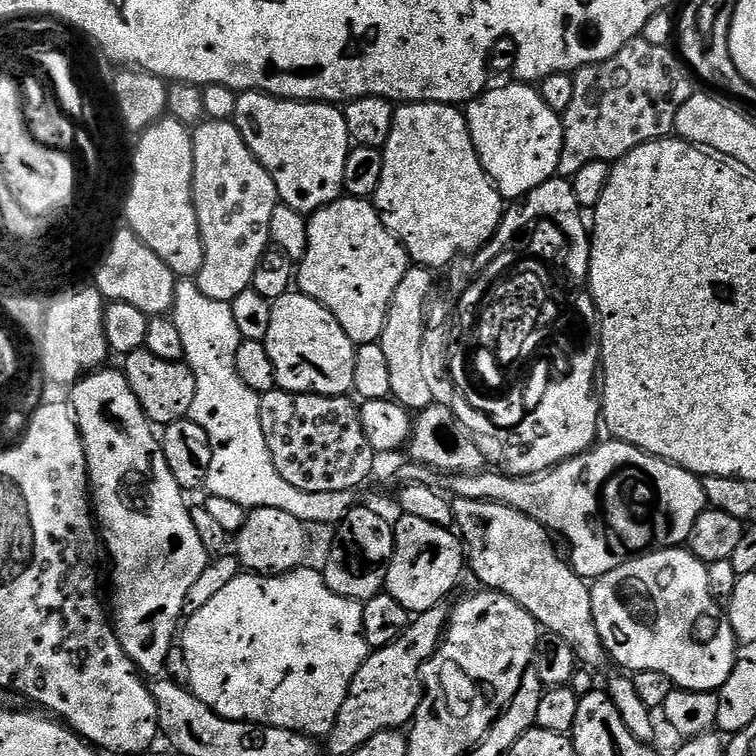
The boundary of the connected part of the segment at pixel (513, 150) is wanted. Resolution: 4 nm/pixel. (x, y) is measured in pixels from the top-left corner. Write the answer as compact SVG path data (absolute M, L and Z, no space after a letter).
M511 83L481 92L467 105L466 115L474 150L486 174L505 201L516 202L557 175L564 122L561 113L550 110L542 102L539 91L531 83Z

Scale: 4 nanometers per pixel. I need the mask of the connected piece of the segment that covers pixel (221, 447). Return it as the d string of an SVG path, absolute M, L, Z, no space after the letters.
M180 278L176 282L176 293L170 313L178 326L182 337L183 363L194 374L196 389L194 390L194 406L190 406L188 416L206 430L212 447L210 458L210 474L207 491L212 494L240 494L236 492L292 492L290 482L274 470L274 458L270 458L270 450L266 446L266 434L262 434L262 418L260 417L261 393L250 390L242 378L238 378L236 359L241 338L238 326L234 323L234 310L229 302L214 302L214 298L206 298L197 286L195 279Z

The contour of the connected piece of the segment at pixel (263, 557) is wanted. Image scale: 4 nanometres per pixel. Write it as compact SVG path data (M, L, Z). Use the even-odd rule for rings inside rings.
M252 508L240 532L234 536L234 555L249 573L282 576L305 563L308 532L303 519L284 508Z

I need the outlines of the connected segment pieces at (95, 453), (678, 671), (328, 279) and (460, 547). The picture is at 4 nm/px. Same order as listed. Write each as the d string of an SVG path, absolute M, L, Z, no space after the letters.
M104 371L89 372L71 385L70 407L84 443L94 519L102 529L102 544L107 559L108 556L112 559L110 608L114 613L116 637L122 642L122 650L126 650L128 657L145 677L160 678L165 675L164 663L172 648L172 635L175 632L177 635L178 625L186 612L190 586L194 586L202 570L206 570L210 554L206 546L202 546L198 530L194 530L190 504L184 501L185 493L178 486L174 474L170 474L170 466L166 466L161 437L142 410L138 398L134 398L130 382L123 371Z
M687 547L663 548L657 552L648 552L644 556L639 556L633 560L627 560L618 570L610 570L600 580L591 585L592 605L594 606L594 622L598 626L598 634L602 638L604 648L613 661L617 660L621 664L621 669L629 673L641 672L642 670L658 670L658 674L666 674L673 685L677 688L694 690L695 692L716 692L730 678L730 670L734 670L738 659L738 641L734 630L730 626L725 609L714 602L710 594L710 578L708 577L708 565L701 562L693 552L688 551Z
M335 200L311 213L307 221L306 254L298 261L299 291L326 306L353 344L377 343L394 290L410 266L408 251L394 233L386 230L375 203L368 200Z
M401 515L399 519L400 521L395 521L394 524L394 550L392 551L390 562L388 563L388 573L386 574L386 578L384 579L384 586L387 595L393 596L394 599L396 599L398 602L402 602L402 606L410 614L419 614L421 612L425 612L426 610L430 610L431 608L439 608L445 603L444 599L447 598L448 591L450 591L451 588L459 582L460 575L462 575L463 572L466 572L466 549L459 535L457 535L457 533L453 531L451 527L443 528L442 526L438 526L434 522L425 522L423 518L414 518L413 516Z

